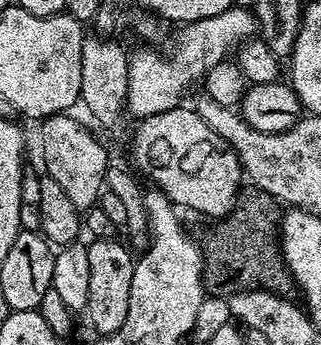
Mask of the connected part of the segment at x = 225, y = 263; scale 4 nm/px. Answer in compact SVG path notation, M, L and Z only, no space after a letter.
M257 188L243 189L232 213L215 221L213 226L214 231L207 236L206 242L204 241L202 281L207 295L230 299L234 294L248 292L249 290L267 290L283 296L290 296L295 293L296 283L290 274L290 270L286 267L285 260L282 259L280 203L277 198Z

